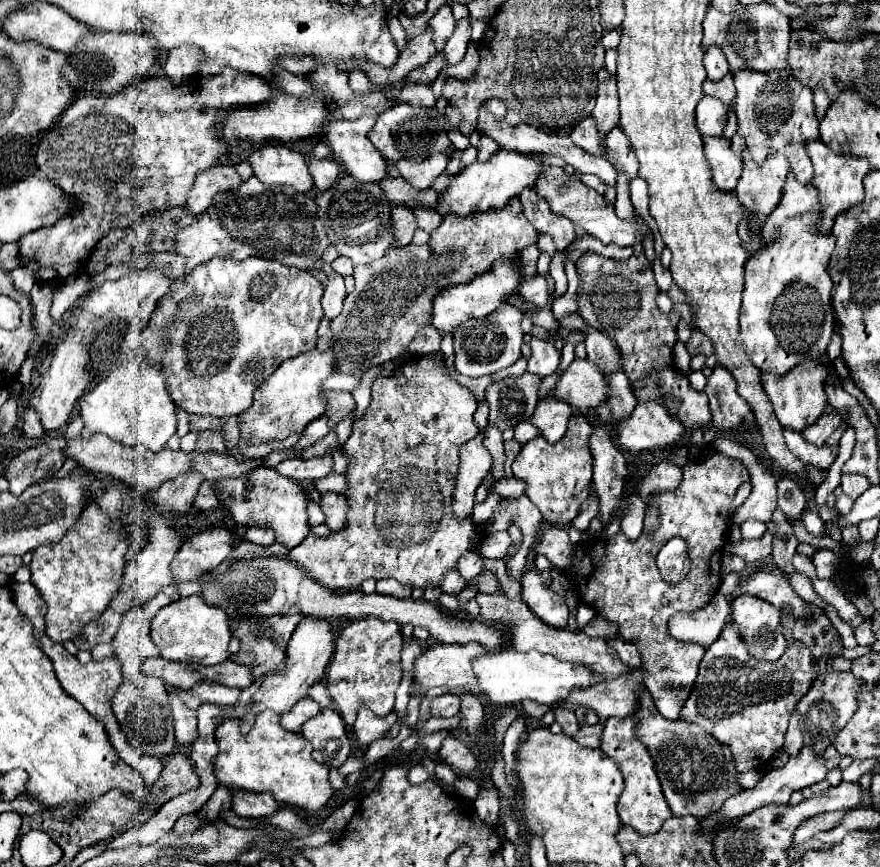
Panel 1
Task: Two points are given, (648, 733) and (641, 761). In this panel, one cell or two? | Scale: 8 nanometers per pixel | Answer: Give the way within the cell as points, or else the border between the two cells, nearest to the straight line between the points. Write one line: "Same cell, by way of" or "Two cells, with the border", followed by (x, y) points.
Two cells, with the border (634, 714), (637, 717), (636, 737), (647, 747), (648, 753), (651, 755), (656, 777), (659, 777), (665, 800), (674, 815)

